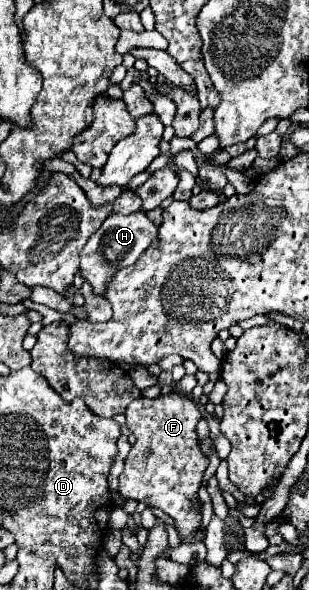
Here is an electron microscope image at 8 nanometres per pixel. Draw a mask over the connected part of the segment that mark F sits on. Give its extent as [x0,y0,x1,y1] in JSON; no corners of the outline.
[120,392,208,542]

